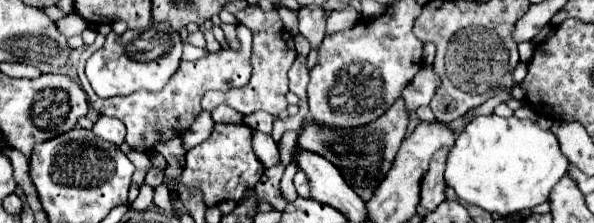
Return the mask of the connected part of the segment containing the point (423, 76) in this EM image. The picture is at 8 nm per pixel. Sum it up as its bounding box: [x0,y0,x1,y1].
[402,64,440,112]

